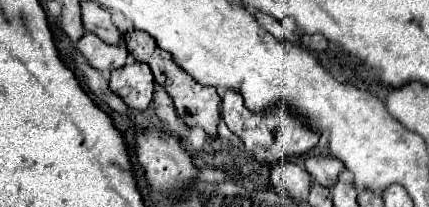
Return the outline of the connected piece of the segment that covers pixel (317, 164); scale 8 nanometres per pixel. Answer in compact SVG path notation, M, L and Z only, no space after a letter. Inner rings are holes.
M309 153L309 155L305 157L305 169L307 169L307 173L309 173L319 185L325 185L325 187L331 189L331 187L339 181L339 175L343 173L345 165L343 165L339 159L335 159L335 157L329 157L329 159L325 159L325 161L317 161L315 155Z

